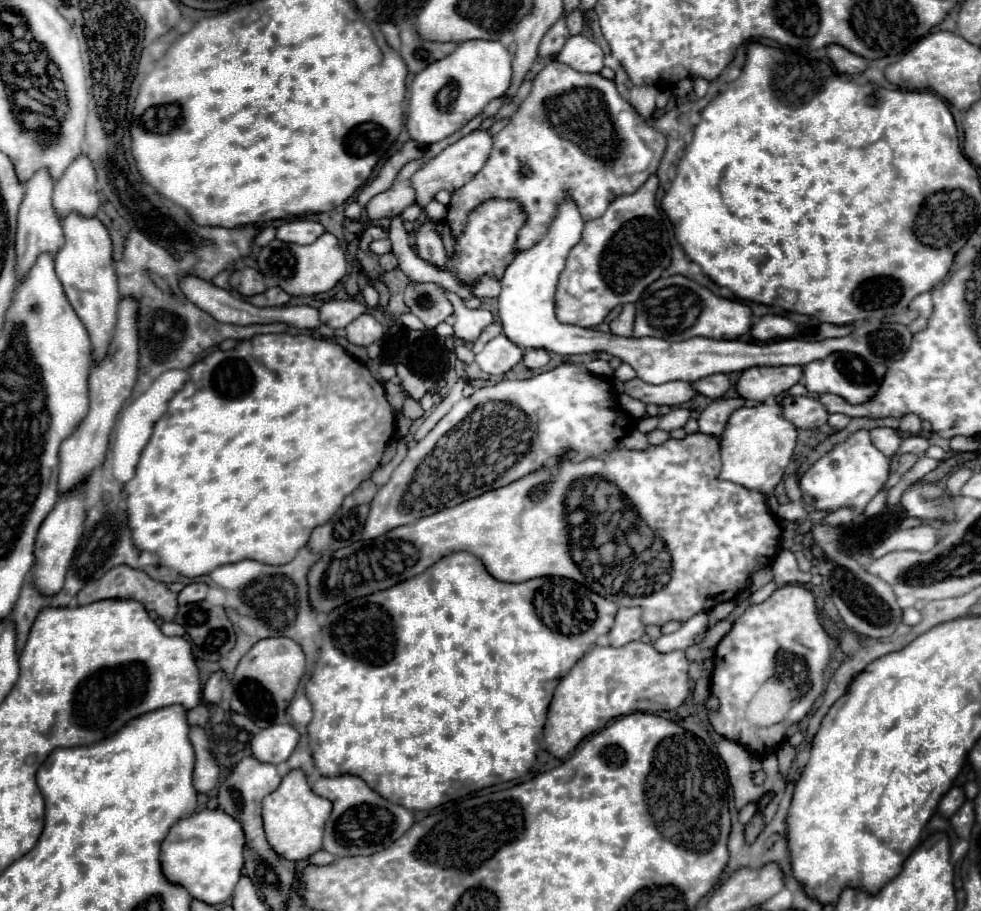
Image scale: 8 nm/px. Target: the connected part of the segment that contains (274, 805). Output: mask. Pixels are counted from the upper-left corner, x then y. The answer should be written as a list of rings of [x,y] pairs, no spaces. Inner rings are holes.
[[[290,770],[276,792],[264,798],[264,830],[266,838],[270,840],[270,846],[278,856],[298,862],[308,860],[312,854],[322,850],[322,836],[324,836],[324,824],[332,812],[332,804],[326,798],[316,796],[308,782],[304,772]]]

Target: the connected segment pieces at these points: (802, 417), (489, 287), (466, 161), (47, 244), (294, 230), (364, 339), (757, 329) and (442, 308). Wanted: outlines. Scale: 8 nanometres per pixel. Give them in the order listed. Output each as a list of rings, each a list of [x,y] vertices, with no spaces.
[[[786,396],[784,402],[784,418],[788,418],[796,428],[816,430],[828,422],[826,406],[818,398],[810,396]]]
[[[482,276],[478,280],[476,286],[472,286],[472,292],[478,296],[478,298],[484,298],[484,296],[498,296],[500,292],[500,282],[496,278],[488,278],[488,276]]]
[[[474,130],[472,134],[464,136],[462,140],[458,140],[456,144],[448,146],[446,150],[442,150],[438,156],[430,158],[426,164],[422,164],[418,168],[418,172],[414,172],[414,176],[410,178],[412,180],[412,188],[416,190],[418,194],[418,204],[424,208],[432,196],[438,192],[438,190],[456,190],[460,186],[464,186],[482,166],[484,162],[488,160],[488,154],[492,150],[492,136],[486,132],[486,130]]]
[[[42,168],[42,172],[36,172],[26,182],[24,200],[22,200],[20,212],[18,212],[18,232],[16,232],[16,270],[18,270],[18,278],[28,274],[28,270],[32,268],[32,264],[38,258],[40,252],[56,254],[60,250],[60,246],[64,244],[62,220],[54,212],[54,206],[52,206],[52,188],[54,188],[54,180],[50,180],[50,172],[46,172],[46,168]]]
[[[290,220],[290,222],[284,222],[282,226],[278,226],[276,238],[284,240],[284,242],[312,244],[324,232],[326,230],[324,230],[324,226],[320,222],[314,222],[314,220]]]
[[[360,314],[346,326],[346,338],[358,346],[370,346],[372,342],[382,340],[384,334],[386,328],[370,314]]]
[[[762,316],[750,328],[750,334],[758,342],[770,342],[776,338],[792,338],[796,324],[784,316]]]
[[[410,282],[404,290],[404,302],[410,312],[418,316],[428,328],[434,328],[452,314],[452,304],[442,294],[438,284]]]

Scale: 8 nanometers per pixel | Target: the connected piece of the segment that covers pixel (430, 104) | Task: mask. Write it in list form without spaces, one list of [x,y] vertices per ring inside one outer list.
[[[468,40],[434,64],[418,72],[410,86],[410,116],[406,128],[410,138],[422,144],[434,144],[482,112],[482,108],[510,88],[512,82],[512,54],[500,44],[490,40]]]

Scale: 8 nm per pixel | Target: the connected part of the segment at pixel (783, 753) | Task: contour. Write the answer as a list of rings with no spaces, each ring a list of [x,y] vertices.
[[[785,742],[779,748],[779,751],[776,752],[776,756],[778,757],[779,770],[782,773],[787,773],[790,769],[793,757],[796,755],[795,749],[797,749],[797,747],[793,747],[788,742]]]

